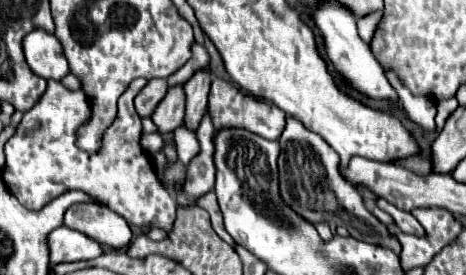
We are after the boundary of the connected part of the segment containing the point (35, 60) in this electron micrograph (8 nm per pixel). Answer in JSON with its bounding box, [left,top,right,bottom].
[22,28,70,80]

